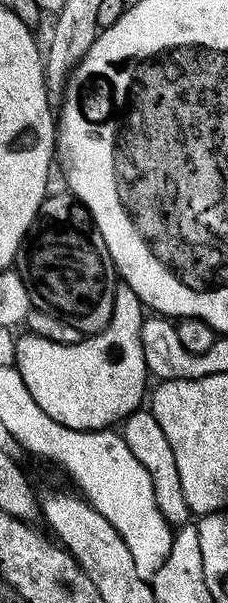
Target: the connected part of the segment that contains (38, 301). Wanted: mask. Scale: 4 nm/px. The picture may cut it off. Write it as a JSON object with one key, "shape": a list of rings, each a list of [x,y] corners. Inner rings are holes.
{"shape":[[[61,191],[57,197],[45,196],[26,248],[18,257],[19,264],[28,265],[24,281],[29,290],[36,291],[32,293],[33,306],[57,313],[66,324],[81,329],[84,335],[99,333],[96,325],[103,329],[108,326],[116,302],[118,274],[101,245],[88,210],[75,197]]]}

